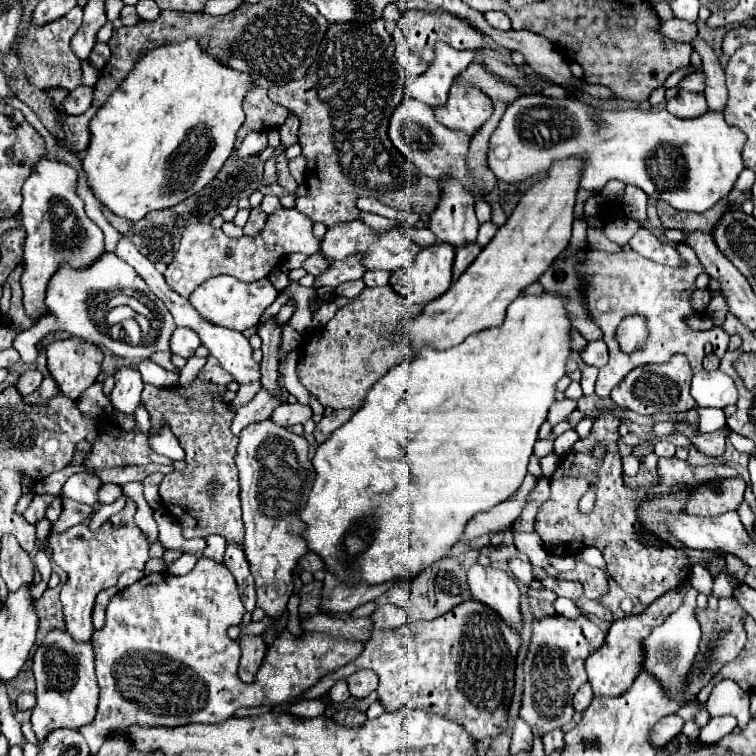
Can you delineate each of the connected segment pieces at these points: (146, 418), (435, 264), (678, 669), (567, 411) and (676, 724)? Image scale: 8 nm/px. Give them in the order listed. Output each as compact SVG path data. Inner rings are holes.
M143 403L137 407L135 412L136 426L132 430L135 433L148 433L150 428L150 415L144 407Z
M438 241L430 247L424 247L410 269L404 273L392 273L390 285L408 301L426 305L452 285L452 261L454 247Z
M692 589L688 591L682 607L672 613L664 625L656 627L646 639L644 639L644 649L646 649L646 657L644 657L644 669L652 671L662 685L670 691L672 697L682 697L684 695L684 685L682 679L686 675L686 671L690 669L690 665L694 663L694 657L698 653L698 643L700 643L700 625L694 619L694 609L696 609L696 595L698 591Z
M568 398L562 401L556 401L548 412L547 421L552 426L556 426L560 422L568 418L568 416L576 409L577 402Z
M666 715L666 717L662 717L662 719L656 723L656 727L654 727L652 733L650 733L650 739L652 739L652 743L660 749L660 747L664 747L668 741L672 741L674 735L680 735L682 727L684 727L684 719L682 719L682 717L678 717L678 715Z

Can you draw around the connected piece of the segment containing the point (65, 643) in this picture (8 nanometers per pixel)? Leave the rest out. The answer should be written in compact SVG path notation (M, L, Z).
M50 631L34 655L36 677L36 707L32 711L32 725L38 747L54 729L80 729L94 721L98 713L98 683L94 675L92 645L78 645L66 631Z

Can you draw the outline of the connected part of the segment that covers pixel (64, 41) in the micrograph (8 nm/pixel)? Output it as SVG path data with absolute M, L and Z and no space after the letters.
M78 5L64 17L60 17L44 27L30 25L28 35L22 39L22 43L16 47L16 51L20 55L24 73L32 85L36 85L38 89L62 87L66 91L72 91L80 85L80 75L82 75L80 59L74 55L74 51L70 51L70 39L74 37L74 31L78 31L80 25L82 25L82 7L78 7Z

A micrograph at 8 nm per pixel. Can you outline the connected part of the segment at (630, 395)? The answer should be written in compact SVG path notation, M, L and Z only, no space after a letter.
M674 355L664 365L644 365L630 371L630 375L626 375L626 379L610 393L610 397L618 407L636 411L640 415L680 413L696 407L690 395L690 379L692 379L692 371L688 359L682 355Z

